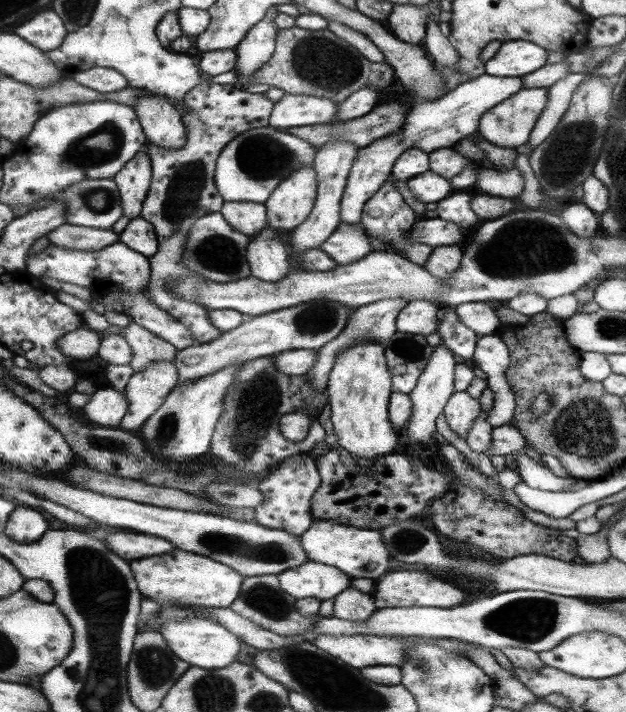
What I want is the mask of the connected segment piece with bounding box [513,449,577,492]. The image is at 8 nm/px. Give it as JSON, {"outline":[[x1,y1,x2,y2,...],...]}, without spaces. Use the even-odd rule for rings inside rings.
{"outline":[[526,449,514,452,515,461,524,483,537,491,562,492,571,490,577,479,556,476,549,468,528,457]]}

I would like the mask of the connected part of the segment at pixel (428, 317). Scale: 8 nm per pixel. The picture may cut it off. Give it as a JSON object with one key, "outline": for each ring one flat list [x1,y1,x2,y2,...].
{"outline":[[426,300,410,301,396,316,397,330,428,336,438,330,438,308]]}

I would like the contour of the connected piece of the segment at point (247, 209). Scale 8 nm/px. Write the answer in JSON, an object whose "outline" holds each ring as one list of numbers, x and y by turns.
{"outline":[[226,202,219,210,230,226,243,235,256,235,267,226,266,205,251,202]]}

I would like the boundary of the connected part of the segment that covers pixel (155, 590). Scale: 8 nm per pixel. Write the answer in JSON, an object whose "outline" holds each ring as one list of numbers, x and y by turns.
{"outline":[[176,548,163,556,129,562,143,597,150,597,162,608,168,606,228,608,240,594,244,577,232,568]]}

